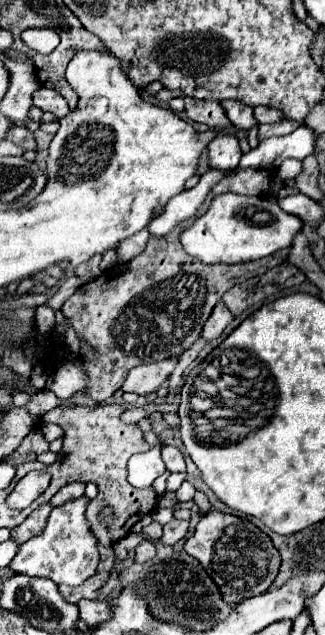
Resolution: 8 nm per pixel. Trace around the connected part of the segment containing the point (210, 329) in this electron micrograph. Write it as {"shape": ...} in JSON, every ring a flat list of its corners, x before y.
{"shape":[[219,302,219,304,213,308,213,314,209,316,209,320,205,322,201,336,203,336,207,342,219,338,231,320,233,320,231,312,227,312,227,308,223,308,223,302]]}

